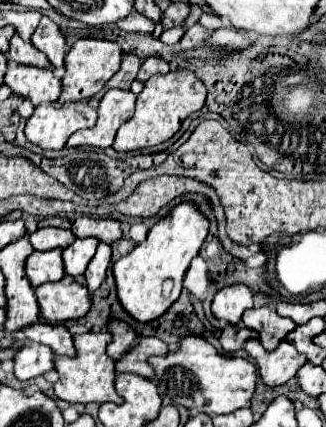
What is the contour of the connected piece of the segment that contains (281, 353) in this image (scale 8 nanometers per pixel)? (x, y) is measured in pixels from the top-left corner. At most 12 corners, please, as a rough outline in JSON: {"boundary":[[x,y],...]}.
{"boundary":[[258,339],[244,349],[270,387],[292,379],[308,361],[286,339],[266,351]]}

